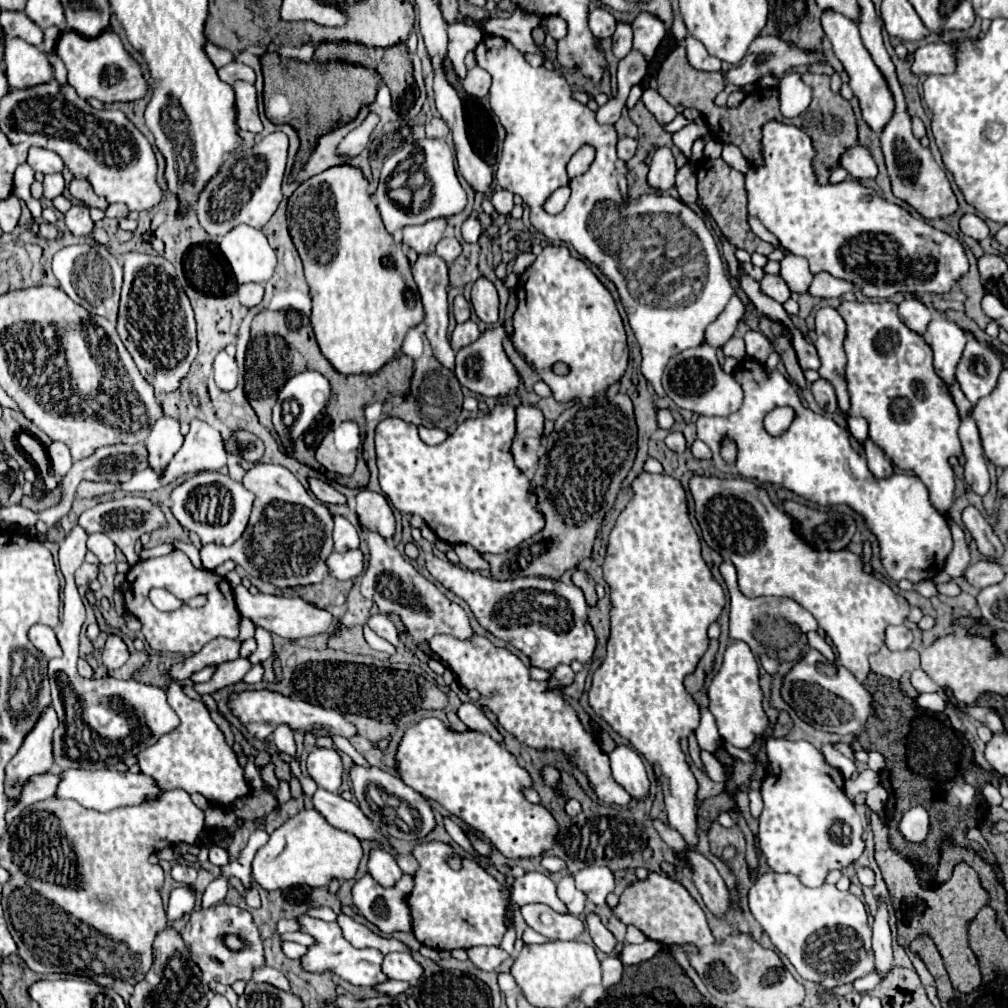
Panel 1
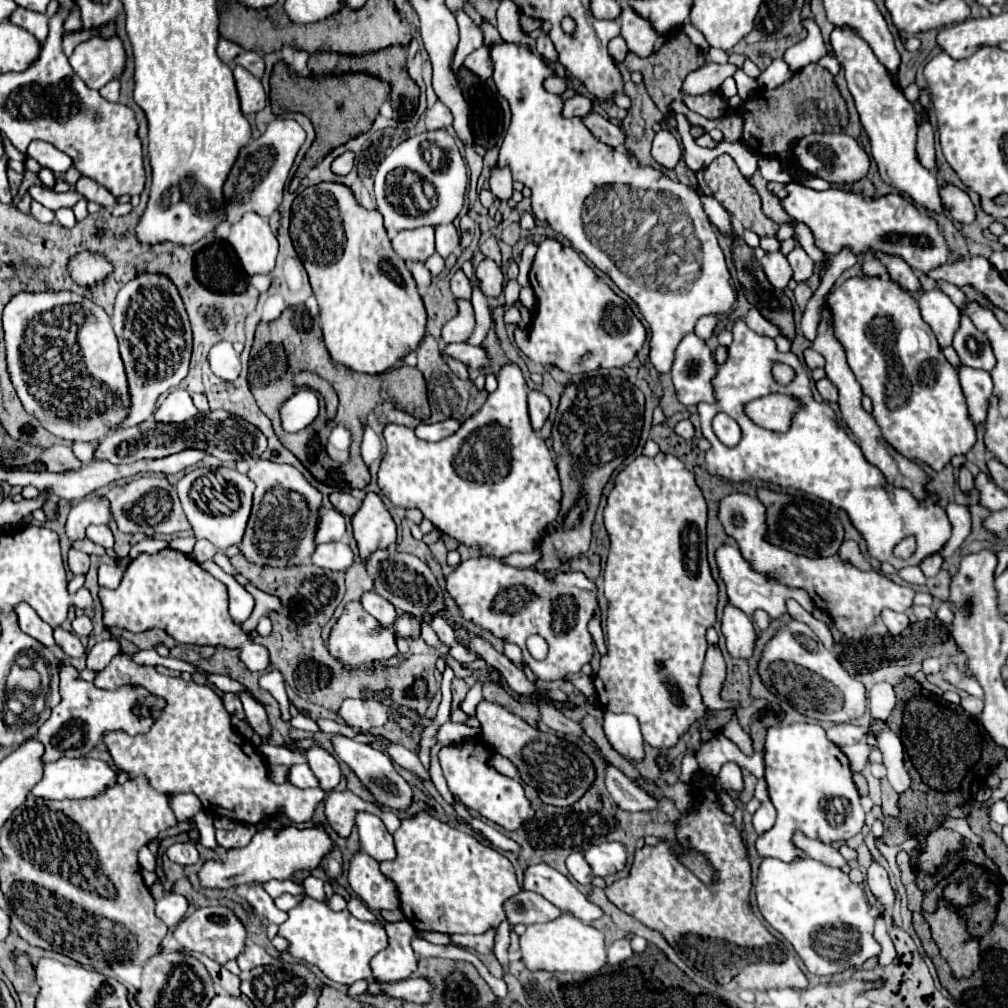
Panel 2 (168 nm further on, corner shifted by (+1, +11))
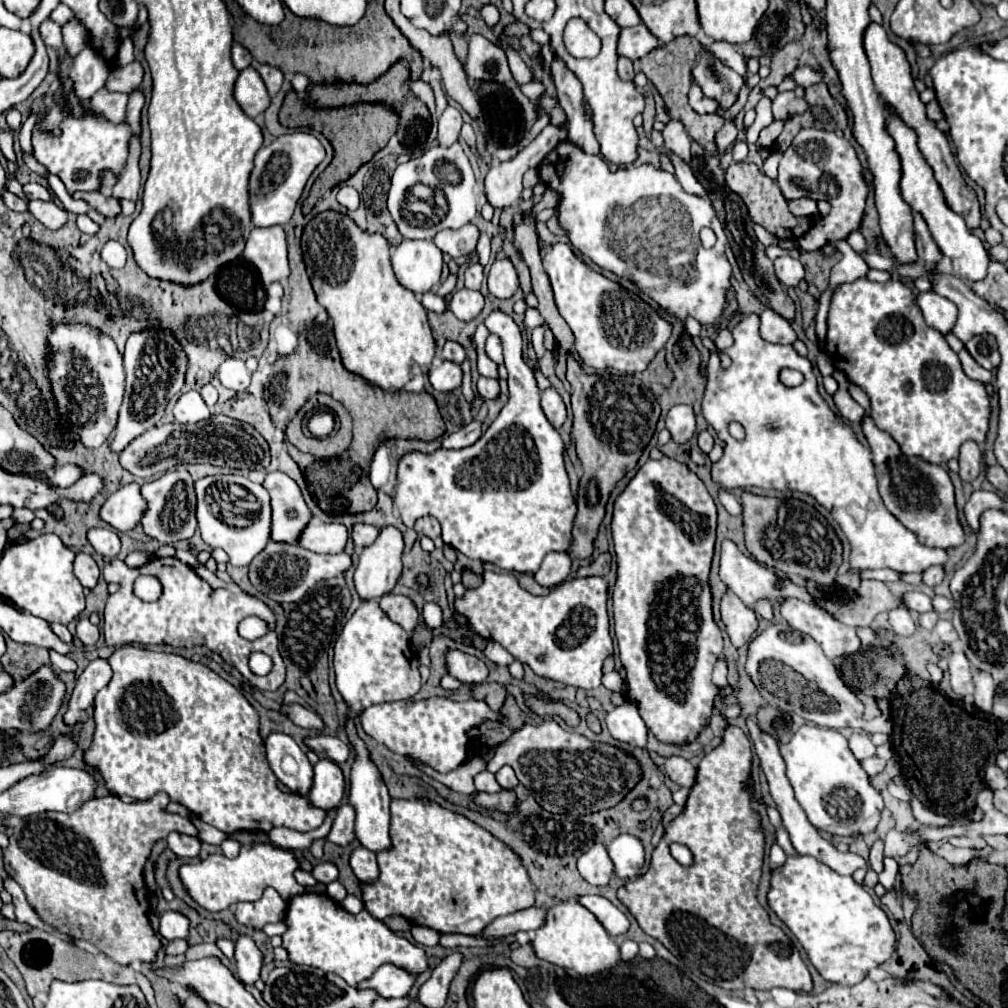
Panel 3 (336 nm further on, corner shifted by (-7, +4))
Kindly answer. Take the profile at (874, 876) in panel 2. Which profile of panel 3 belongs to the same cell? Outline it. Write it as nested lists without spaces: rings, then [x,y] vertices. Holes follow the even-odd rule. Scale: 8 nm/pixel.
[[[877,840],[877,842],[871,846],[869,866],[871,866],[877,874],[883,872],[883,842],[881,842],[881,840]]]

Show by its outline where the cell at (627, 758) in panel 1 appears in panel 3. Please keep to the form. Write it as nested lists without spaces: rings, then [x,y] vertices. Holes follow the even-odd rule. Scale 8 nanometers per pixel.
[[[629,702],[615,706],[607,714],[607,728],[611,736],[619,742],[631,744],[635,748],[645,748],[647,746],[647,726],[643,718],[639,716],[637,708]]]

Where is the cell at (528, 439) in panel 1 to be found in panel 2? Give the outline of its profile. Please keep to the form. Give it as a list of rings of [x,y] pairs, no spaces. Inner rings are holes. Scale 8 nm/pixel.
[[[531,391],[529,393],[529,417],[531,417],[531,425],[535,431],[543,427],[543,423],[549,417],[549,411],[551,411],[549,397],[541,391]]]

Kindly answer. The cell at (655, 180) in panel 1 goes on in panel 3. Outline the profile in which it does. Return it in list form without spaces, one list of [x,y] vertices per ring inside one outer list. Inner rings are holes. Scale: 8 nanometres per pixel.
[[[671,120],[665,130],[663,130],[663,138],[665,138],[665,152],[673,152],[677,154],[683,162],[691,160],[689,148],[691,148],[691,138],[685,132],[683,124],[677,120]]]

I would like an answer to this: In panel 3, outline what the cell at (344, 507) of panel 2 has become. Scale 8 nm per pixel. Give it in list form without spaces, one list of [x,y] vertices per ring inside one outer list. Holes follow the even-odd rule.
[[[355,524],[351,538],[355,542],[355,548],[363,550],[367,544],[373,544],[373,540],[375,540],[377,534],[379,534],[379,528],[375,528],[371,524]]]

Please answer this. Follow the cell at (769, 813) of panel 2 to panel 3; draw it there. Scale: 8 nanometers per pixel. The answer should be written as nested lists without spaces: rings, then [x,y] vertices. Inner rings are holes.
[[[787,856],[787,860],[771,870],[771,888],[767,894],[769,908],[777,914],[777,918],[795,934],[799,944],[809,956],[809,962],[817,968],[817,972],[835,984],[857,984],[863,980],[869,970],[877,968],[895,952],[895,934],[885,912],[873,902],[873,898],[865,892],[861,884],[853,880],[853,876],[841,876],[819,864],[813,856]]]

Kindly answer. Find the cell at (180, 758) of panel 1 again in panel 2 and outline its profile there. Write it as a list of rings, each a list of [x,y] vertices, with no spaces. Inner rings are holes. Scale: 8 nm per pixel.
[[[117,653],[113,661],[95,675],[91,681],[99,689],[119,689],[123,685],[139,685],[147,689],[151,695],[165,701],[161,715],[155,719],[153,727],[145,735],[127,735],[123,731],[103,733],[103,743],[107,745],[115,767],[127,773],[129,779],[145,777],[159,793],[193,793],[199,797],[203,811],[211,817],[225,817],[245,825],[263,823],[275,815],[287,815],[293,823],[311,821],[315,807],[325,799],[321,789],[299,789],[291,783],[277,785],[267,777],[267,765],[251,741],[245,741],[239,733],[235,733],[231,725],[231,715],[223,705],[223,699],[207,685],[197,685],[195,681],[185,681],[181,677],[161,675],[153,665],[139,665],[131,659],[131,653]]]

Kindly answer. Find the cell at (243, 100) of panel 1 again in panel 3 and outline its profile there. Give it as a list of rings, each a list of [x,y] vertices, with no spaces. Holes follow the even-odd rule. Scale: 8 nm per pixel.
[[[245,68],[237,82],[235,82],[235,100],[239,102],[241,110],[249,116],[249,118],[255,118],[259,114],[263,114],[269,104],[271,104],[271,98],[267,94],[267,88],[261,80],[261,76],[257,74],[255,68]]]

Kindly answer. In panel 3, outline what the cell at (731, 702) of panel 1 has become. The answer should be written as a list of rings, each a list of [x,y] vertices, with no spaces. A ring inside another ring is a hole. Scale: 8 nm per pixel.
[[[727,592],[721,600],[721,618],[727,626],[727,634],[735,648],[749,644],[759,624],[755,612],[747,608],[733,592]]]

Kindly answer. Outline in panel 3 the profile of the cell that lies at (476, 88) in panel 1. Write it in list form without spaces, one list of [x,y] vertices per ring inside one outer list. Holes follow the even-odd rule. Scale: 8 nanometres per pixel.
[[[479,34],[471,36],[465,70],[467,76],[473,80],[493,80],[499,84],[513,80],[505,52]]]

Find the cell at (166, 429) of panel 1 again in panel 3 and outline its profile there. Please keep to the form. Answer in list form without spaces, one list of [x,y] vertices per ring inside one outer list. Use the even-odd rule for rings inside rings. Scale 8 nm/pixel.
[[[191,390],[191,392],[181,394],[181,398],[177,400],[177,404],[173,408],[173,416],[175,416],[175,422],[195,424],[195,422],[207,420],[211,416],[211,412],[209,412],[207,404],[203,402],[201,394]]]

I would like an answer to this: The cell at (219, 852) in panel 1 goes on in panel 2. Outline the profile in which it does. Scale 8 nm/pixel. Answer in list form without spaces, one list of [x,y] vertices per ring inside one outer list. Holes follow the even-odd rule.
[[[239,823],[235,829],[231,831],[217,831],[217,843],[223,845],[225,849],[233,849],[233,847],[243,847],[251,841],[251,837],[257,833],[257,829],[253,825],[243,825]]]

